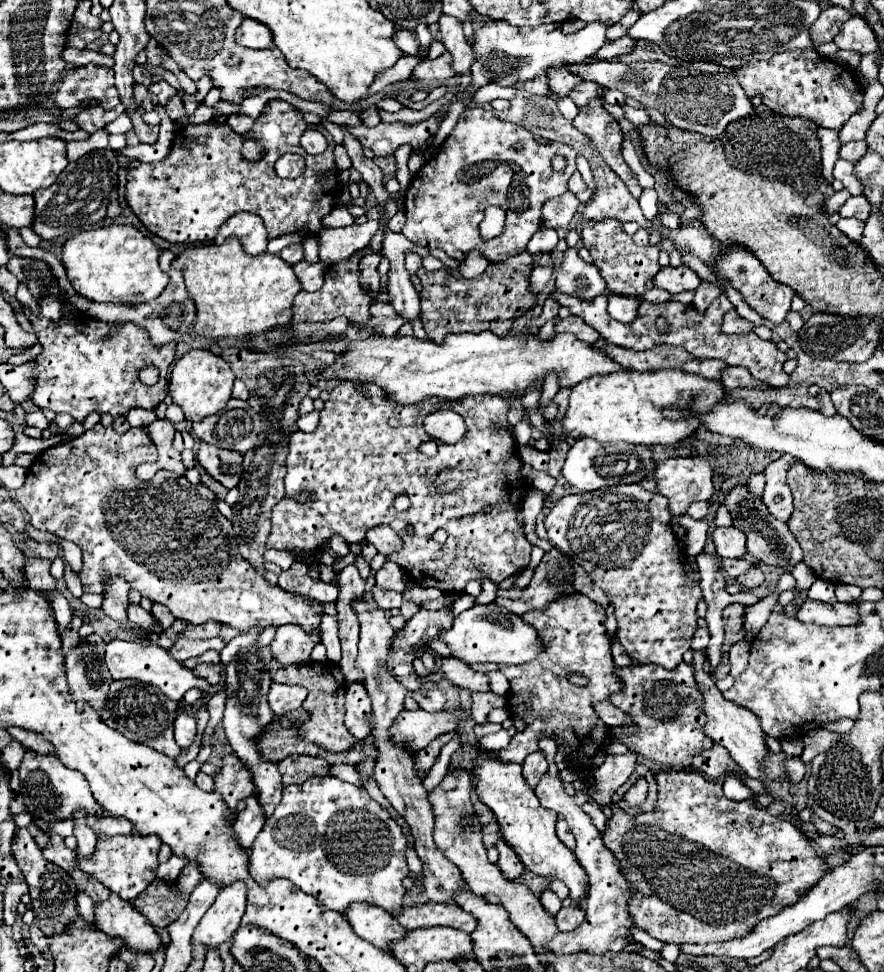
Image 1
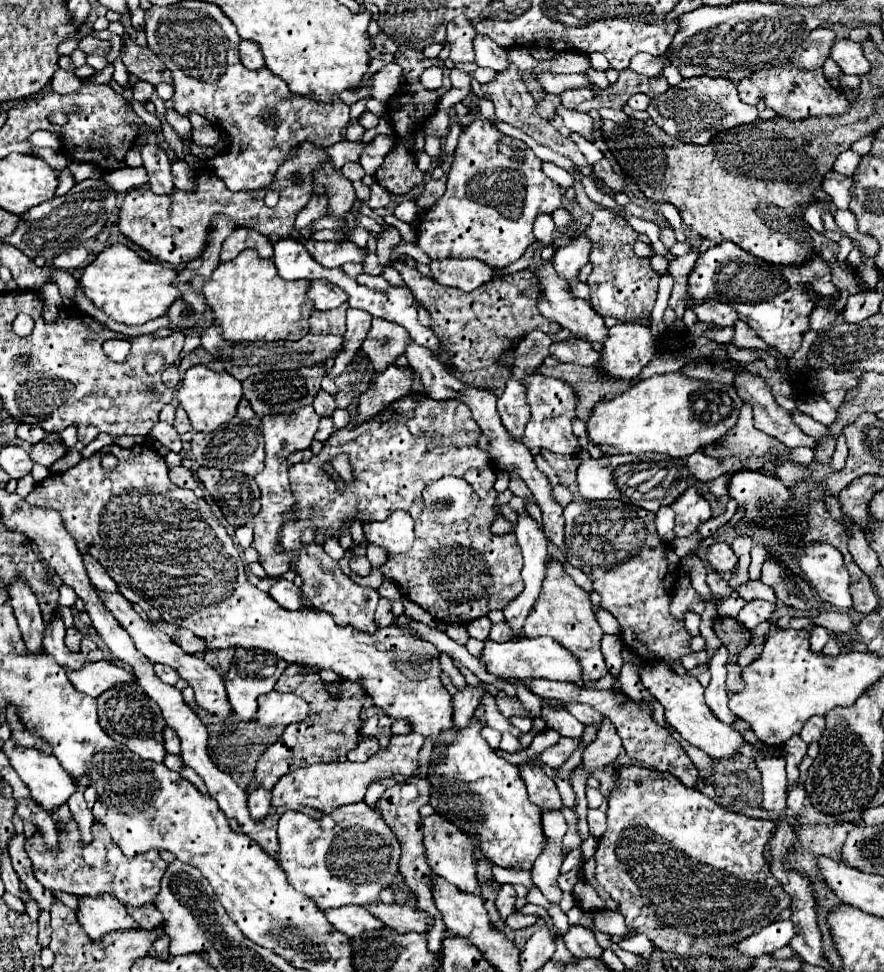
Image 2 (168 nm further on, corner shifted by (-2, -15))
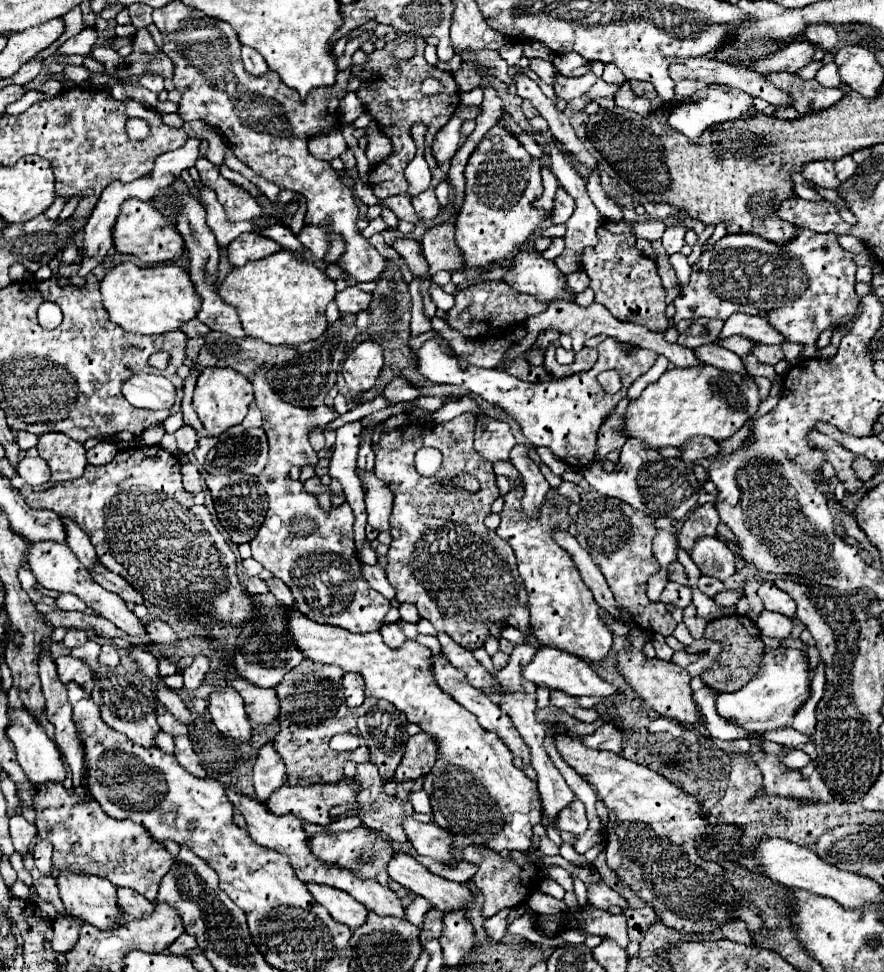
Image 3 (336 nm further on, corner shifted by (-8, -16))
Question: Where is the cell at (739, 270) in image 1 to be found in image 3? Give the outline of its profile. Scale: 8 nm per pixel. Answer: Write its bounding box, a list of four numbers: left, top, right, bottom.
[674,230,858,360]

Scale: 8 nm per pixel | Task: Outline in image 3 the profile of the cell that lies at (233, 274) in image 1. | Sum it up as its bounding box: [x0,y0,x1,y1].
[218,250,336,346]

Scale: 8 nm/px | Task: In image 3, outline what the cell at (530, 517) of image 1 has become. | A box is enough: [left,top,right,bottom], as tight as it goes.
[474,418,516,462]

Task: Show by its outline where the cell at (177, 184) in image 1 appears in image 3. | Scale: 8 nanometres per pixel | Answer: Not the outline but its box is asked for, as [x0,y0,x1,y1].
[114,198,184,264]

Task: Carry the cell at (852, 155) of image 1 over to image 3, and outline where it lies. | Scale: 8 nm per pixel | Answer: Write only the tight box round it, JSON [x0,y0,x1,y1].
[834,156,858,182]

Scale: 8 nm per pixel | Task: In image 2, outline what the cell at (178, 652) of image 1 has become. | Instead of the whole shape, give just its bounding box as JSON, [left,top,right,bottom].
[154,663,180,685]

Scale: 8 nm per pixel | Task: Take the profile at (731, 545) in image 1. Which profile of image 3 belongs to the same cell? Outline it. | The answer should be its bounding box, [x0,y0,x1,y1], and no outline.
[690,538,736,580]

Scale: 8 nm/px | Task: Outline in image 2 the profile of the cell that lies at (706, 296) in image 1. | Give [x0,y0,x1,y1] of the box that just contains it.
[725,345,760,363]

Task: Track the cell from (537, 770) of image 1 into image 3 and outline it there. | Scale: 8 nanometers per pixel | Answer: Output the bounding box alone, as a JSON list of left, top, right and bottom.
[580,724,622,754]

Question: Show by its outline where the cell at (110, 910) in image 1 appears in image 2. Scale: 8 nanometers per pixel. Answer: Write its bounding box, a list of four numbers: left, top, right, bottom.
[78,893,138,939]

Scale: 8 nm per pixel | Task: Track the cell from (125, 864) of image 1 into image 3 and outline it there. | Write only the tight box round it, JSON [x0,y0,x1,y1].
[36,784,174,902]

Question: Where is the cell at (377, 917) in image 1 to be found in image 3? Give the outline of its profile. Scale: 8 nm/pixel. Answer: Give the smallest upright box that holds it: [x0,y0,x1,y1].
[308,884,368,930]

